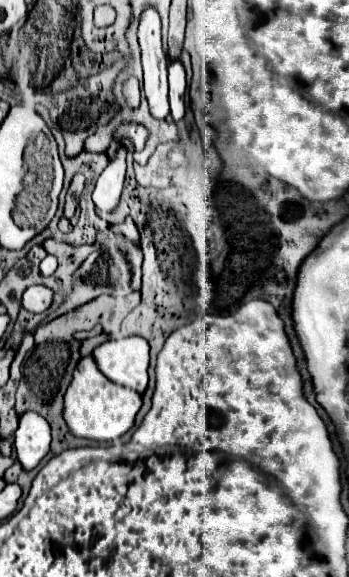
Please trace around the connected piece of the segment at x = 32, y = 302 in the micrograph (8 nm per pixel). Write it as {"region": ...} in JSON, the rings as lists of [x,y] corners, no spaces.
{"region":[[[30,286],[22,294],[22,308],[28,312],[44,312],[52,304],[52,290],[46,286]]]}

